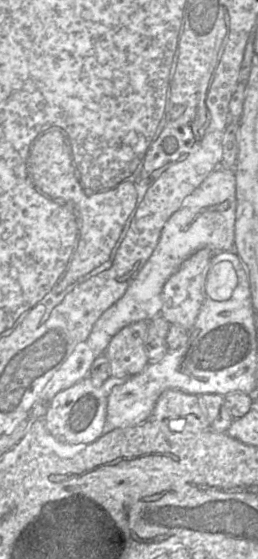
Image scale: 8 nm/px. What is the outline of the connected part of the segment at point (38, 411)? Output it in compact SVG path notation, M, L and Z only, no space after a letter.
M218 167L170 216L153 252L125 293L102 313L88 338L75 347L48 381L30 411L31 419L44 419L57 393L87 378L93 362L104 354L113 336L122 328L137 321L150 321L160 315L164 285L194 252L201 248L210 248L214 252L234 251L236 206L235 171Z

